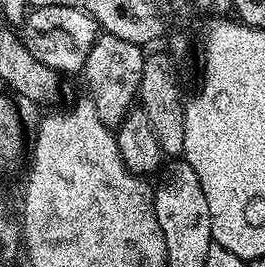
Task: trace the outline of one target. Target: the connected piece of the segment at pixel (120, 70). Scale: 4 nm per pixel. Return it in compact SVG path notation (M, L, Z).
M102 32L95 39L86 58L83 77L91 89L90 98L93 99L94 108L97 109L97 115L103 124L117 127L134 106L143 75L145 56L144 48L140 44L122 40L113 34Z

